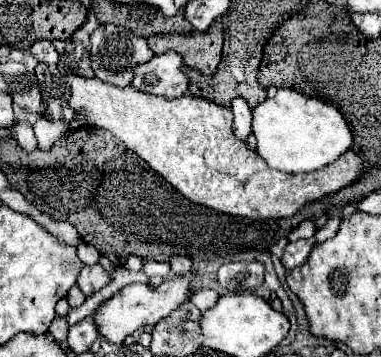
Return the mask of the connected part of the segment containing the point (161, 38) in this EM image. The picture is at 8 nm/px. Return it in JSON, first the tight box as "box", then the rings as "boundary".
{"box":[148,20,224,76],"boundary":[[[216,20],[210,26],[210,30],[204,34],[192,32],[188,36],[180,36],[180,34],[150,36],[148,46],[154,54],[164,54],[172,48],[172,50],[180,52],[186,66],[212,76],[220,64],[220,58],[222,58],[222,46],[224,46],[222,22]]]}

